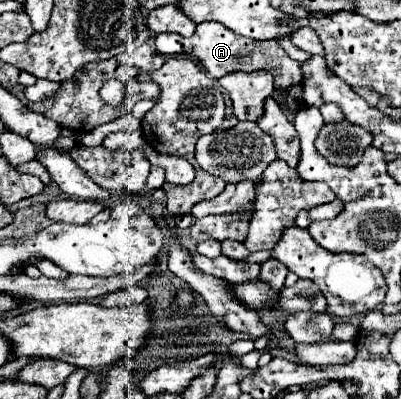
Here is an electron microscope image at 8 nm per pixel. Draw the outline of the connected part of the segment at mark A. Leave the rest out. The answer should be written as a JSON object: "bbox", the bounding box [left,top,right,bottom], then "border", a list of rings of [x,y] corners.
{"bbox":[153,21,301,89],"border":[[[217,21],[199,23],[193,37],[179,37],[177,33],[161,33],[153,37],[153,45],[161,55],[187,55],[199,59],[201,65],[207,69],[211,77],[223,77],[233,71],[269,71],[275,77],[277,89],[287,89],[295,83],[301,83],[301,69],[299,63],[289,59],[289,55],[275,43],[275,41],[249,41],[225,29],[225,25],[217,25]]]}

